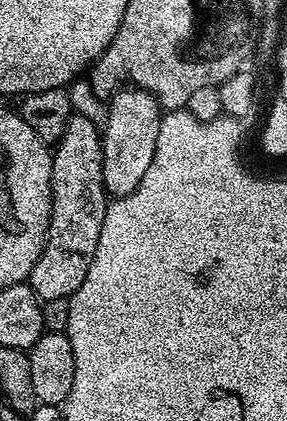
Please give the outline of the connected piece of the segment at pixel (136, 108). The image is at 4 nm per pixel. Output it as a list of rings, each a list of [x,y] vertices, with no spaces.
[[[121,86],[107,100],[108,116],[102,122],[102,139],[106,149],[102,153],[102,177],[109,196],[119,197],[134,193],[154,161],[154,145],[158,145],[158,129],[162,108],[156,97],[140,87]]]

